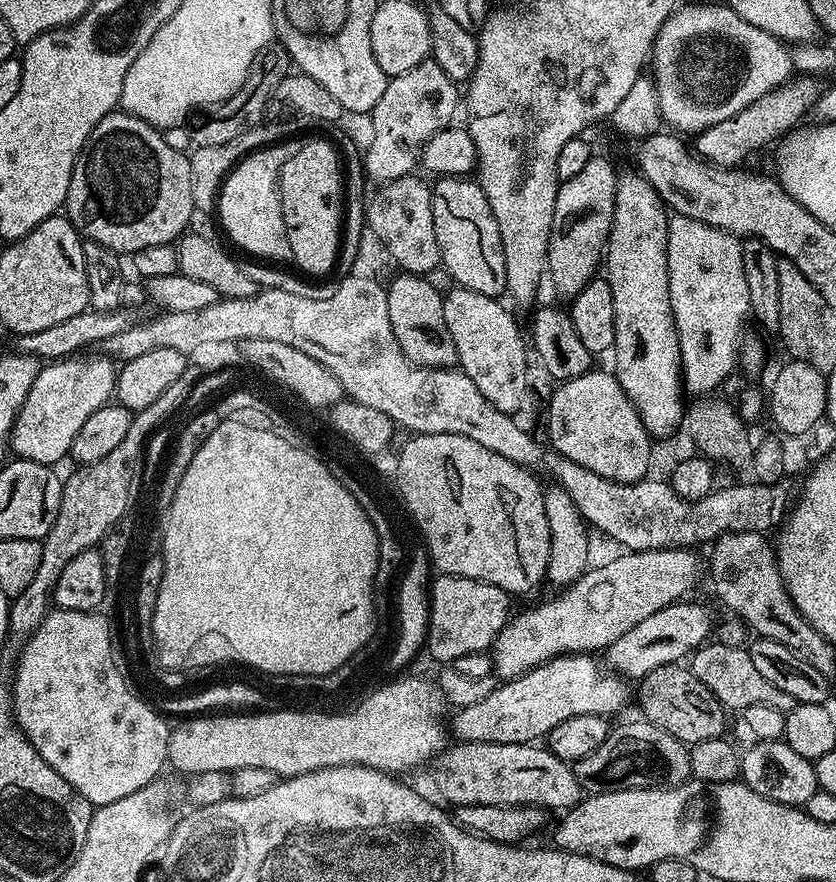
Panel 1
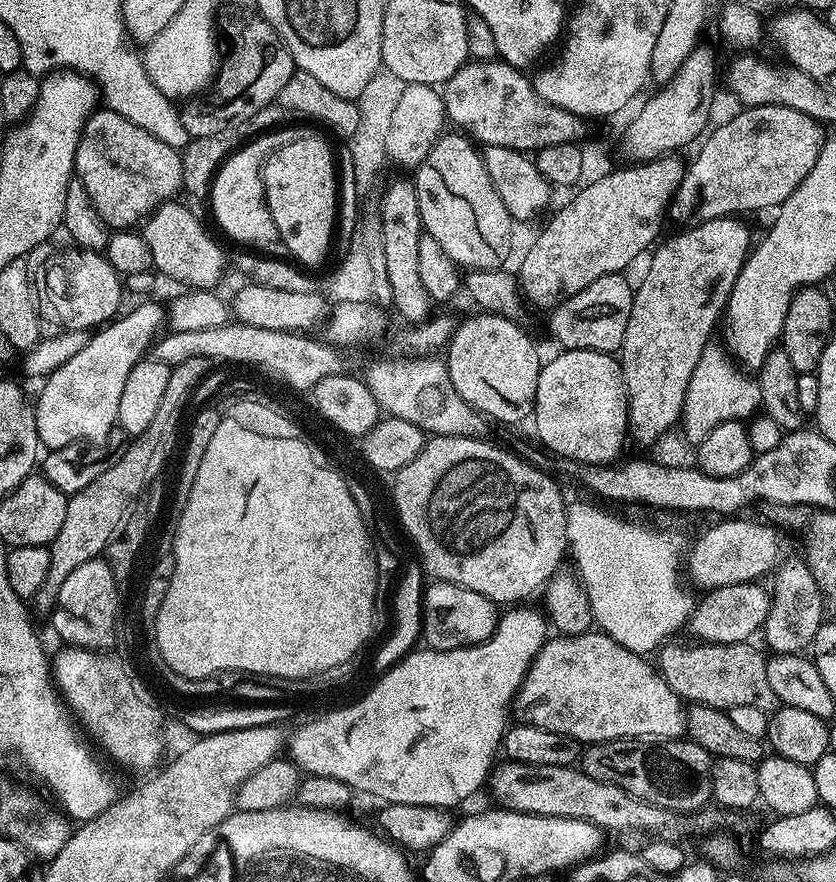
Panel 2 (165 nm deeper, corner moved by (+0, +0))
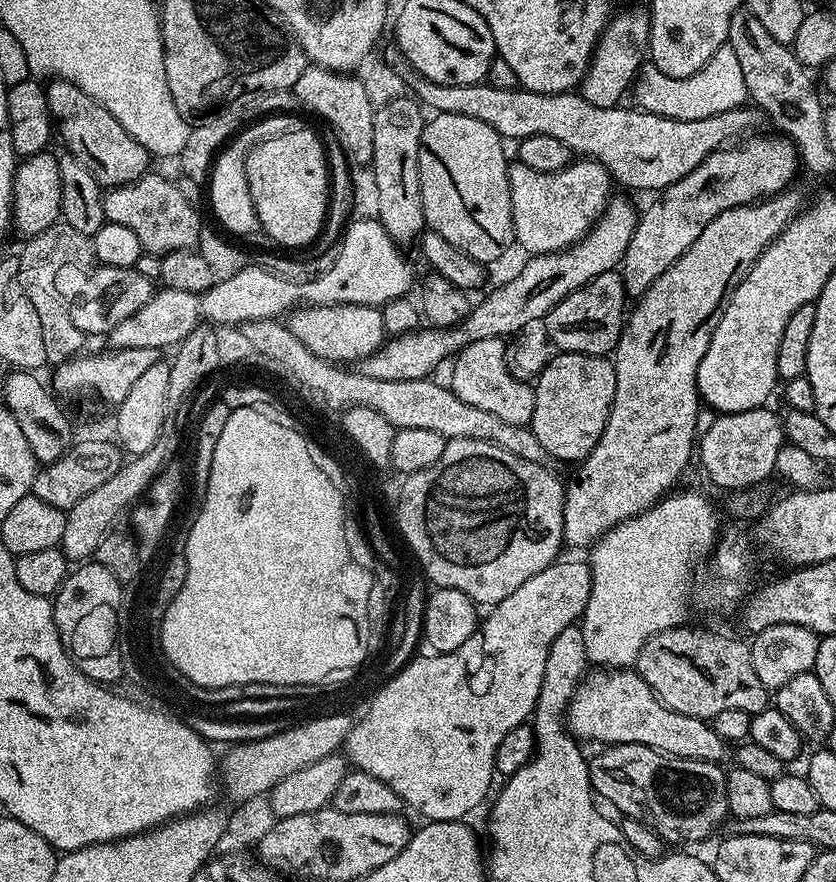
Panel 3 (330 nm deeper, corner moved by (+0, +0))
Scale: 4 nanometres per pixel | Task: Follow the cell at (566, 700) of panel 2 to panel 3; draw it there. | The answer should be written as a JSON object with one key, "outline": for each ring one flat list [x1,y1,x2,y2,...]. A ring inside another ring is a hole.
{"outline":[[609,668,607,670,592,670,576,685,576,692,568,703,566,711,568,731,576,737,577,741,597,740,597,745,609,744,641,744,651,748,659,748,667,756,677,756,687,760,701,760,711,764,720,764,723,756,727,754,729,745,712,729,707,720,690,718,686,714,678,714,670,710,646,686,646,682,632,668]]}

